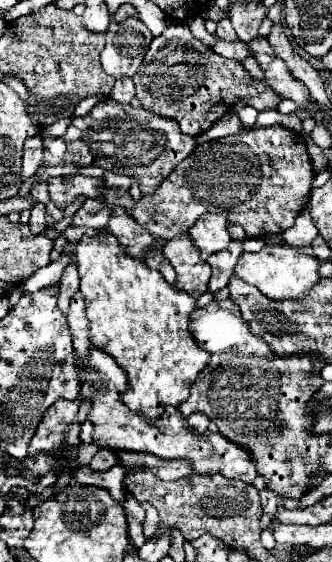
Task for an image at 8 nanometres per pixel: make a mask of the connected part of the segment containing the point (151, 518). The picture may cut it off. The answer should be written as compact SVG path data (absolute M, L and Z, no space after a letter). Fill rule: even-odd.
M144 504L144 510L146 510L146 520L144 520L144 524L142 524L144 536L146 536L146 538L152 538L152 534L156 532L156 528L158 528L158 524L160 524L160 518L158 518L158 512L156 512L150 504Z

